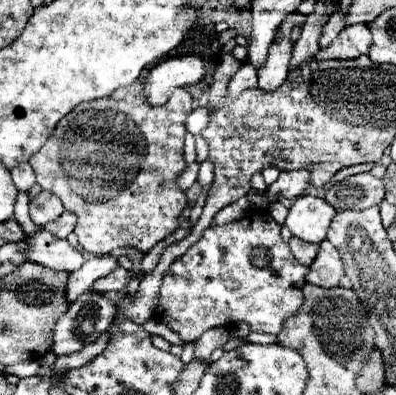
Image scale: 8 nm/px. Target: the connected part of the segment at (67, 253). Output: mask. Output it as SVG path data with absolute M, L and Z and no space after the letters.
M38 228L34 234L26 234L22 242L26 242L26 260L42 264L52 270L74 272L82 266L82 252L72 248L66 240L56 238L46 228Z

